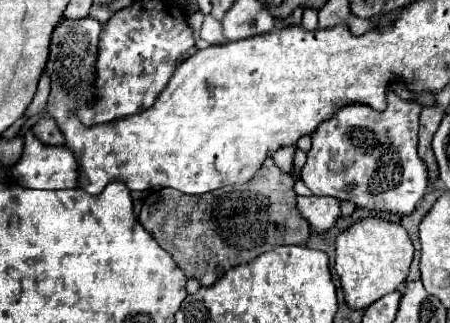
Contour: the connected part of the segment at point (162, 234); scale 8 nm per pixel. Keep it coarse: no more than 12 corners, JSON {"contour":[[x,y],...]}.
{"contour":[[273,158],[245,184],[161,188],[139,222],[211,286],[307,244],[293,176]]}

